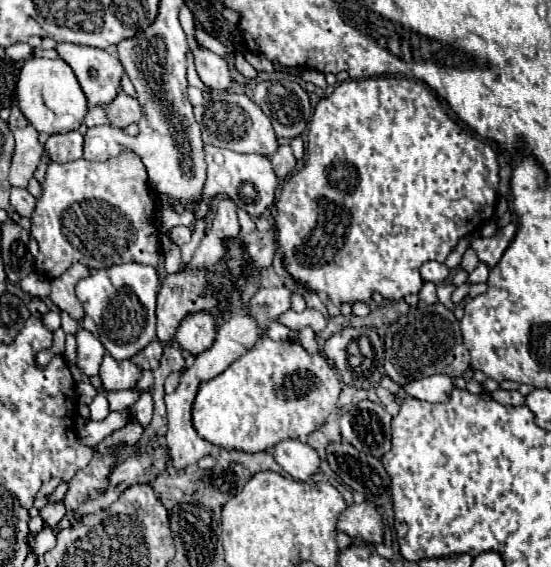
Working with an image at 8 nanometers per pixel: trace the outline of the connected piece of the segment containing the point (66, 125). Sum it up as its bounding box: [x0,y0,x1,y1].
[17,56,87,134]

